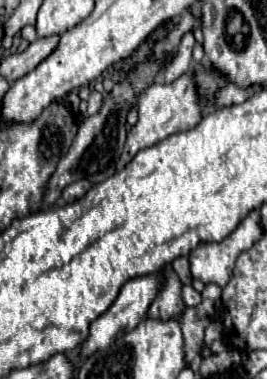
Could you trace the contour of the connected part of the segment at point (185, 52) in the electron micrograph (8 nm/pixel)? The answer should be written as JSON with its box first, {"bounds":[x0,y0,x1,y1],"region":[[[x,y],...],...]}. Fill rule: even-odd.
{"bounds":[164,33,196,83],"region":[[[192,33],[190,35],[184,35],[184,39],[182,39],[182,43],[180,43],[176,55],[174,55],[174,59],[172,59],[172,63],[164,69],[164,81],[166,83],[172,83],[174,79],[178,79],[182,73],[186,73],[190,69],[194,43],[196,41],[194,41],[194,35]]]}

